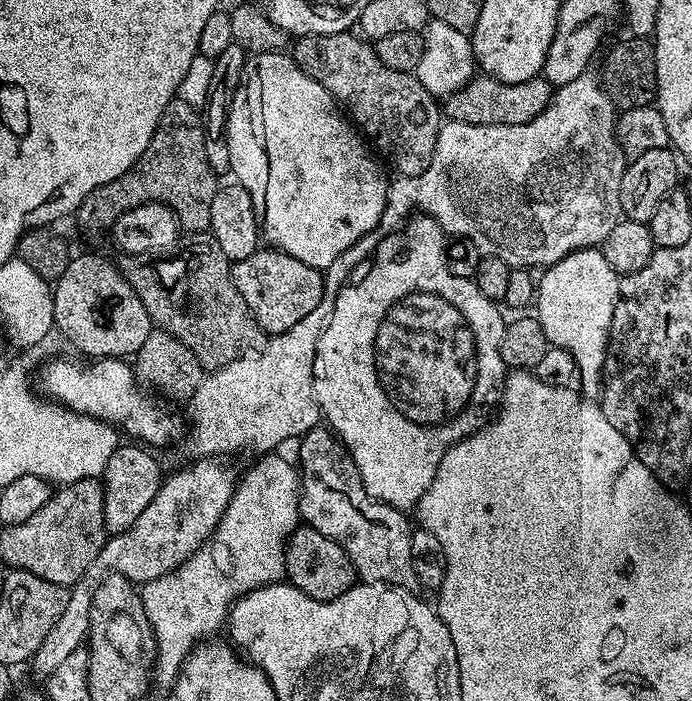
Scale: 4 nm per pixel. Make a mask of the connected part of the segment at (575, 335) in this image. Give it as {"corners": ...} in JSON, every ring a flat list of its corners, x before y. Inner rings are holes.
{"corners":[[599,247,583,248,572,252,558,263,547,265,543,269,542,275,538,280,538,291,534,301,535,315,542,322,542,330,546,330,549,345,566,350,573,356,578,373,578,384,583,395,589,398,595,397,602,388,602,373,604,359,608,353,608,338,612,330,614,310,620,300,620,276,612,269,610,262,606,262,603,251]]}

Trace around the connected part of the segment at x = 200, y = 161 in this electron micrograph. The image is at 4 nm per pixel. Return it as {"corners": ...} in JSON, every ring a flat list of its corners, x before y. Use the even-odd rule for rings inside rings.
{"corners":[[174,98,166,106,146,150,134,162,130,170,126,170,118,178,98,186,81,202,78,217,88,228,107,229,114,223,116,213,123,208,142,206,148,201,148,196,155,195,161,205,167,205,176,213,179,226,185,233,207,233,210,229,210,202,214,202,214,194,218,187,218,174,210,166,206,158,206,120,200,117,201,113,187,104,185,100]]}

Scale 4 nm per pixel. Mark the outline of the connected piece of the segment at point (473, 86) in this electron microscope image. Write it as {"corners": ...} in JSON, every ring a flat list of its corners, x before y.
{"corners":[[480,74,464,88,447,97,442,104,442,112,448,120,457,120,467,124,525,124,548,109,554,95,554,85,549,80,537,78,507,84,495,80,493,76]]}

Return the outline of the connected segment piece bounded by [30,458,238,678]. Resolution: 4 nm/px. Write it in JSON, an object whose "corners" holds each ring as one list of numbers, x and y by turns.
{"corners":[[200,458,193,464,196,464,193,468,184,468,169,480,167,477,150,506,138,514,136,525,117,536,109,535,84,577,71,585,65,613,30,660,30,666,41,678,52,676,58,665,85,643,92,622,92,599,107,573,117,572,133,584,143,586,174,571,210,539,235,493,238,472,220,458]]}

